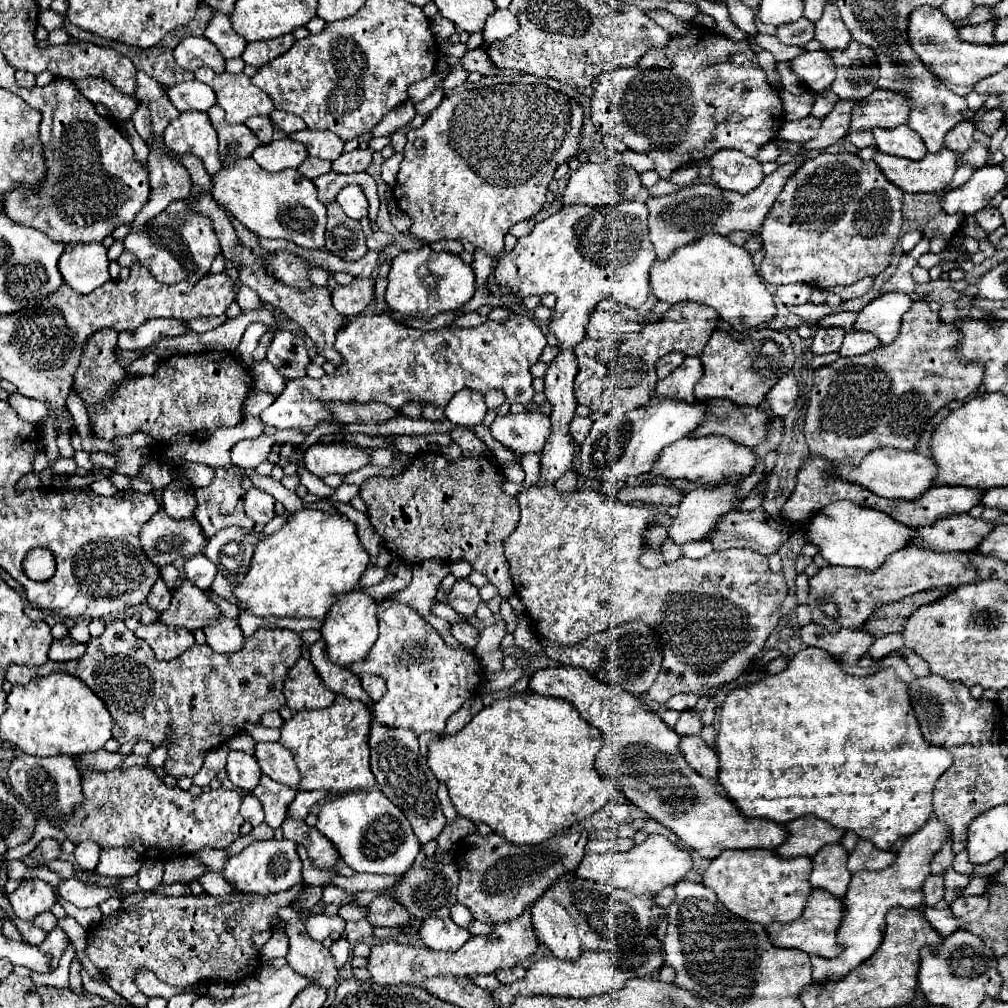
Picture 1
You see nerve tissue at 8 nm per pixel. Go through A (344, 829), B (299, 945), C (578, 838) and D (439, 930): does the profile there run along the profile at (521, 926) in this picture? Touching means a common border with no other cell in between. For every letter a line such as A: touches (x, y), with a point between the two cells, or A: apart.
A: apart
B: apart
C: touches (512, 917)
D: touches (448, 950)

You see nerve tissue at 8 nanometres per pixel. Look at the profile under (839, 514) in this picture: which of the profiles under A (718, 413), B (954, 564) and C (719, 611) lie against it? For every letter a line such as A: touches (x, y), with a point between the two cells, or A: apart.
A: apart
B: touches (867, 570)
C: apart

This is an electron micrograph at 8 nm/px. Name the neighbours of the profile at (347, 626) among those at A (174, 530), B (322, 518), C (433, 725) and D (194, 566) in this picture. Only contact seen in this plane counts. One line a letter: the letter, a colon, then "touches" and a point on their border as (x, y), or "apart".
A: apart
B: touches (337, 598)
C: touches (375, 640)
D: apart

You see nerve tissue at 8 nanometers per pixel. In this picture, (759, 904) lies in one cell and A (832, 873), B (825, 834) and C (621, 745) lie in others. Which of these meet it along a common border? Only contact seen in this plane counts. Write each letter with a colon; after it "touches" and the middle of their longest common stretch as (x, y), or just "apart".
A: touches (809, 874)
B: touches (791, 857)
C: touches (743, 850)

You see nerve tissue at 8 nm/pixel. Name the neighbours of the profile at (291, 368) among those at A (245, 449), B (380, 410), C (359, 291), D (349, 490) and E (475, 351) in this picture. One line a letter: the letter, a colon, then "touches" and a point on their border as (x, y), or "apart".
A: apart
B: apart
C: apart
D: apart
E: touches (296, 378)

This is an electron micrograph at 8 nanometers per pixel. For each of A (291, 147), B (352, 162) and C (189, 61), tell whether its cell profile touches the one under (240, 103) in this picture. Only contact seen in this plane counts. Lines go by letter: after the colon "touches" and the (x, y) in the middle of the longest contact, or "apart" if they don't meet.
A: apart
B: apart
C: touches (210, 68)

